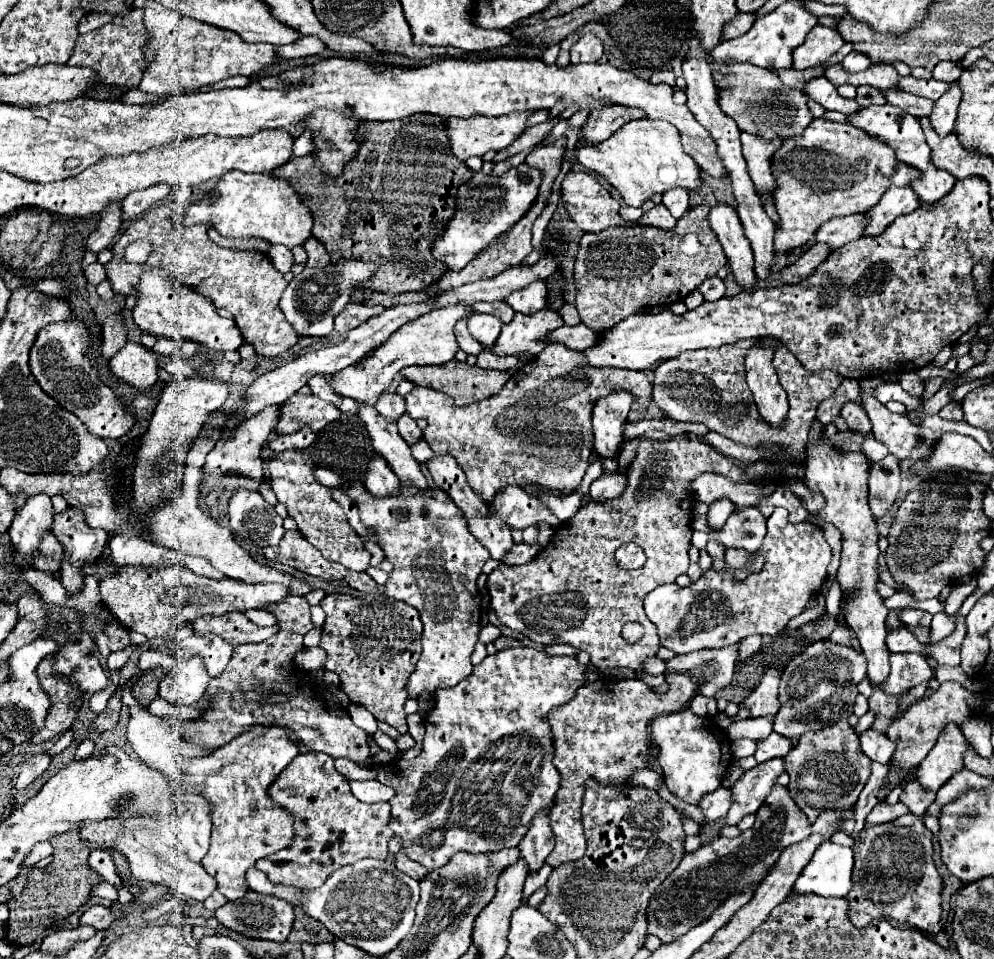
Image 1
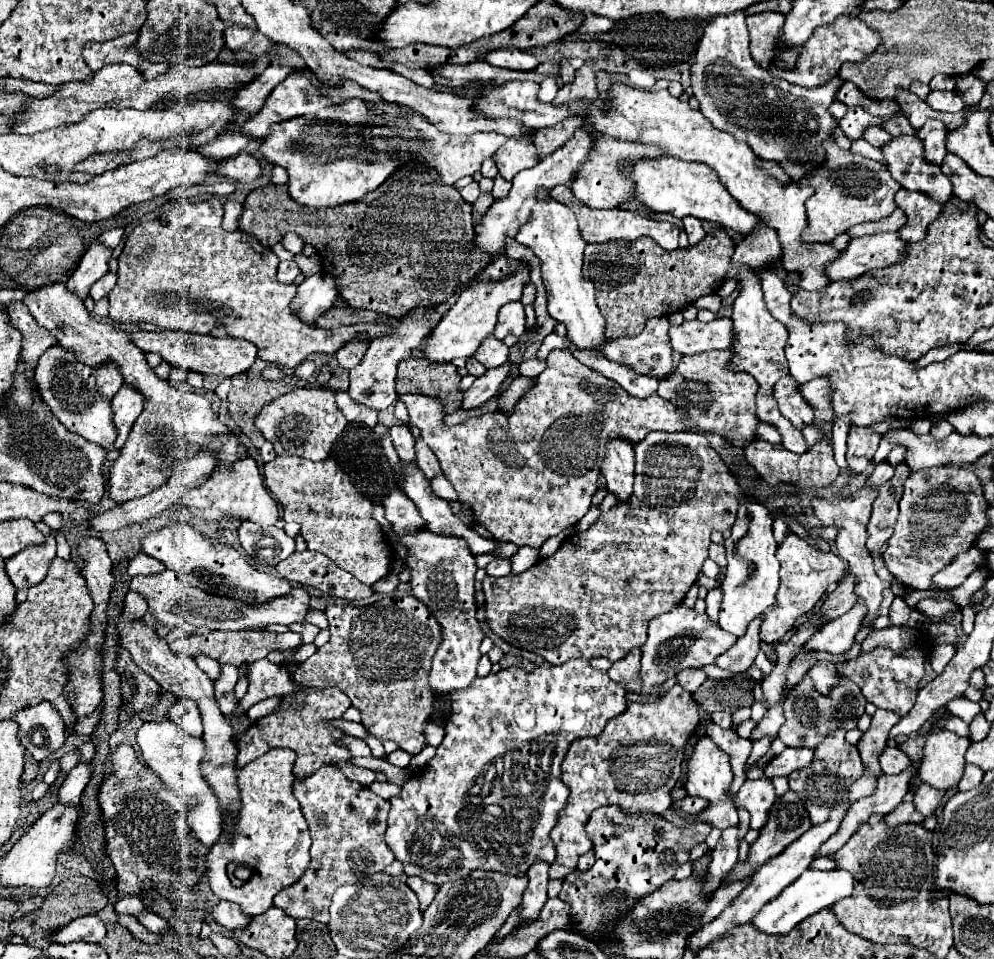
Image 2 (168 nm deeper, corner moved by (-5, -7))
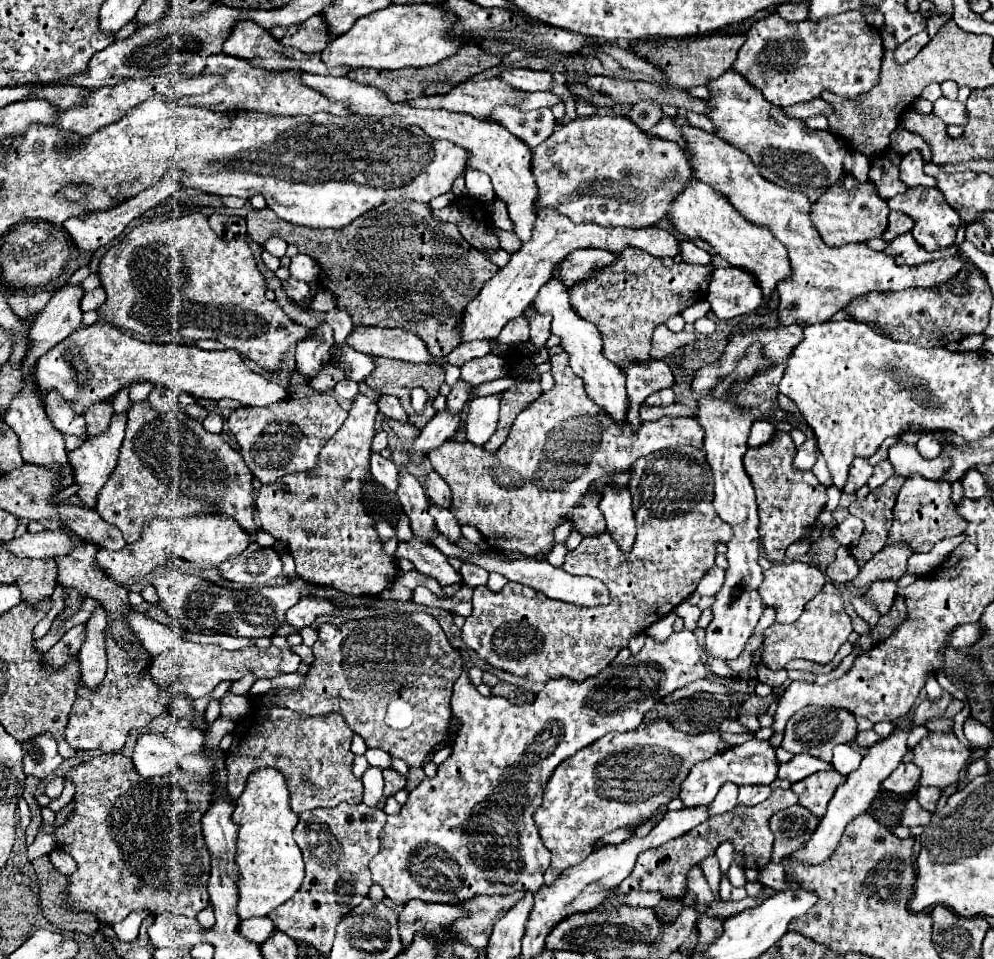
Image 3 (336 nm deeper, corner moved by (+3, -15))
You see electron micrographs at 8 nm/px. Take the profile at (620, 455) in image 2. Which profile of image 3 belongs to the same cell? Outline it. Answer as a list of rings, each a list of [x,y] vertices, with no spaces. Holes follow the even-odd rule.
[[[606,485],[602,491],[600,509],[606,519],[608,535],[616,539],[616,545],[620,547],[620,551],[628,553],[636,539],[636,523],[634,523],[630,491]]]

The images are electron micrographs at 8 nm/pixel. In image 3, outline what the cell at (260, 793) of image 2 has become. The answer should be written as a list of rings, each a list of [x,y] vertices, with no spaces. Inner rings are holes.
[[[266,767],[248,777],[248,787],[234,809],[234,823],[238,825],[236,863],[240,867],[238,915],[240,919],[264,917],[286,903],[304,881],[302,853],[292,837],[298,815],[290,809],[286,781],[280,771]]]

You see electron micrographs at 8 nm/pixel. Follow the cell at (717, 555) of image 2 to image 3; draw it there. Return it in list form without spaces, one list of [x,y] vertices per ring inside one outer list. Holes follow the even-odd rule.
[[[714,567],[714,569],[712,569],[710,573],[706,573],[706,577],[700,581],[698,593],[700,593],[700,595],[716,595],[722,585],[724,585],[724,569]]]

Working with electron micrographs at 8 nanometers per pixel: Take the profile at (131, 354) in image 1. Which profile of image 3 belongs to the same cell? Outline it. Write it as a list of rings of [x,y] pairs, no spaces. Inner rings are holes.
[[[114,415],[112,423],[110,423],[110,429],[106,433],[98,435],[92,441],[84,441],[84,445],[80,449],[68,453],[70,463],[74,467],[74,479],[76,479],[76,485],[78,485],[76,495],[80,497],[80,501],[86,509],[96,509],[96,495],[102,491],[104,483],[108,481],[108,475],[112,475],[112,471],[116,467],[118,449],[120,449],[122,439],[124,439],[124,429],[126,429],[126,415]]]

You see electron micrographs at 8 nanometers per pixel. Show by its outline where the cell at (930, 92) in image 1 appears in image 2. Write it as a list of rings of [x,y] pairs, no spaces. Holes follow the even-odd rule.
[[[930,91],[926,97],[926,103],[934,109],[934,111],[962,111],[964,109],[964,101],[956,91]]]

